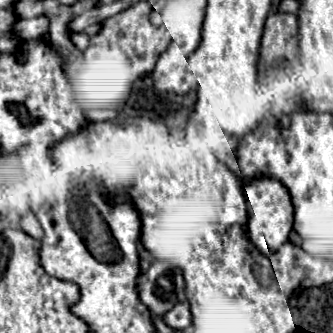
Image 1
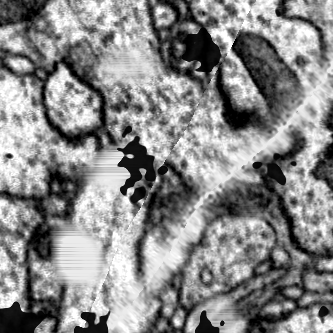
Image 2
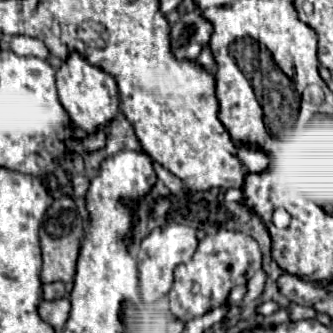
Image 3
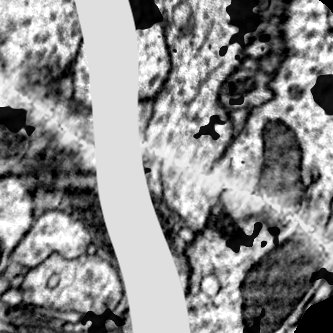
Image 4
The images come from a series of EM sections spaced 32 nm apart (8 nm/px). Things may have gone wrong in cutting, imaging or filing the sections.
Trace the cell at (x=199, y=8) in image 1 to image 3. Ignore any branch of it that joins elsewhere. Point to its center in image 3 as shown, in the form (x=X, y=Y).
(x=158, y=254)

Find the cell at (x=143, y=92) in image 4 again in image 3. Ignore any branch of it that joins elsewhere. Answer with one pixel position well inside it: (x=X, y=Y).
(x=91, y=97)

